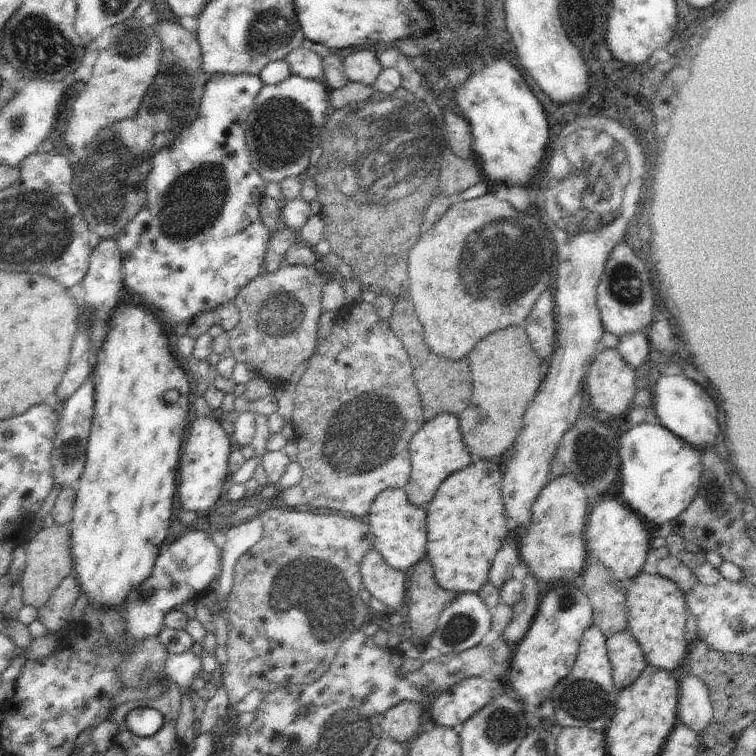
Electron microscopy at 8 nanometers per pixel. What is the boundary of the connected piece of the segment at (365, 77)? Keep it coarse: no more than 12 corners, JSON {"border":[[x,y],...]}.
{"border":[[350,53],[343,66],[350,81],[373,86],[384,68],[378,54]]}

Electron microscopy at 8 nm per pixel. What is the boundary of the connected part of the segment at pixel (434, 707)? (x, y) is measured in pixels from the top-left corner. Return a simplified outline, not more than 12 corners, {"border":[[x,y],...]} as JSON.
{"border":[[470,677],[432,702],[436,725],[464,724],[506,694],[498,678]]}

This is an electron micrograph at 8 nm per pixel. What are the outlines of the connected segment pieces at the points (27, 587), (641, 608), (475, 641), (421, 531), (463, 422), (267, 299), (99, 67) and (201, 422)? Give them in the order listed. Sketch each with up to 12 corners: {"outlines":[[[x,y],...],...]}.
{"outlines":[[[71,527],[40,528],[27,539],[18,584],[39,609],[73,571]],[[640,572],[627,629],[648,666],[678,673],[689,645],[685,594]],[[459,593],[429,646],[442,656],[477,647],[492,610],[478,593]],[[403,488],[376,496],[373,548],[408,571],[426,558],[426,506]],[[525,323],[468,354],[474,462],[506,456],[542,382]],[[290,265],[233,298],[229,353],[285,383],[313,355],[330,274]],[[157,15],[110,29],[72,106],[68,148],[139,113],[160,70]],[[218,414],[198,418],[180,458],[184,512],[224,493],[230,434]]]}

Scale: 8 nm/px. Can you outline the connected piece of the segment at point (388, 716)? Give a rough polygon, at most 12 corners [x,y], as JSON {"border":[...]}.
{"border":[[404,701],[384,714],[381,738],[403,745],[418,735],[422,704]]}

